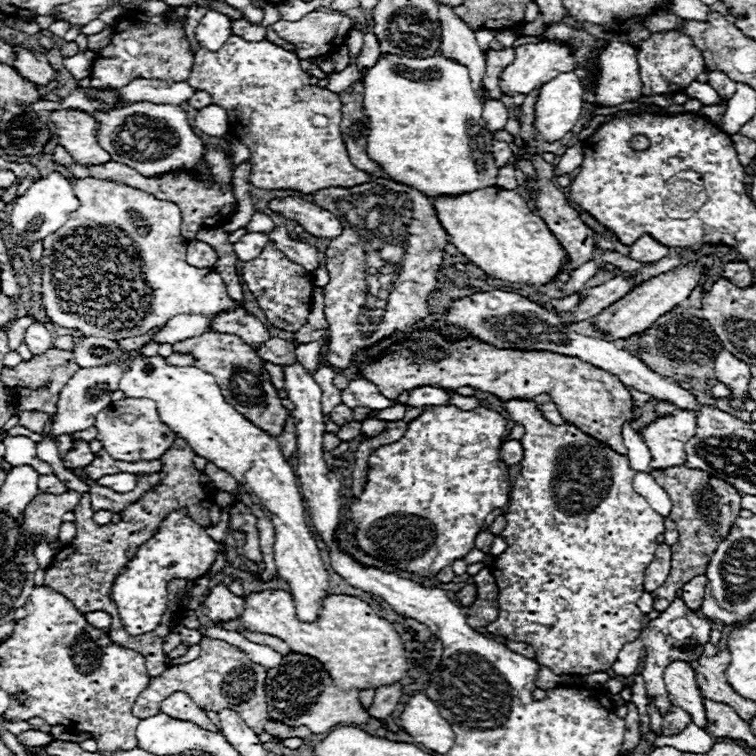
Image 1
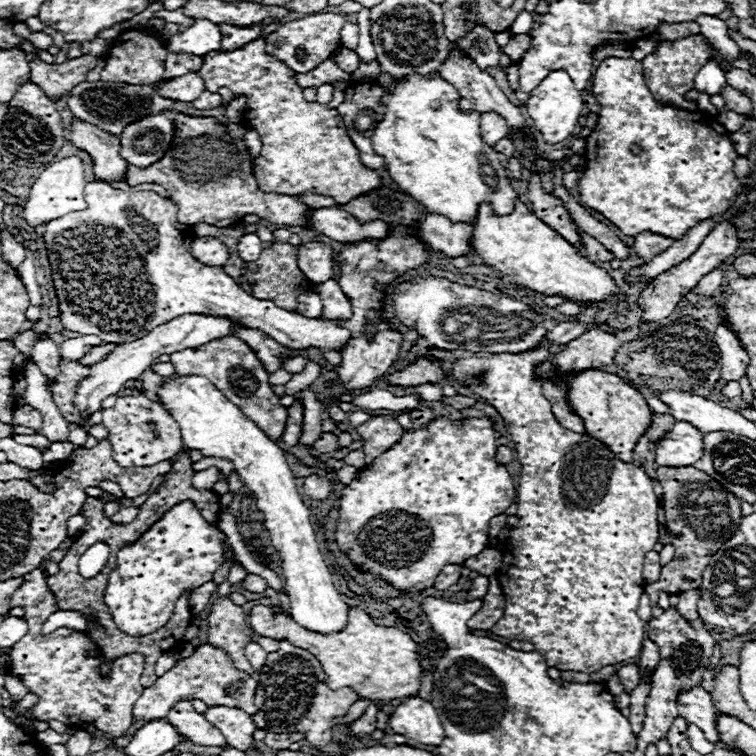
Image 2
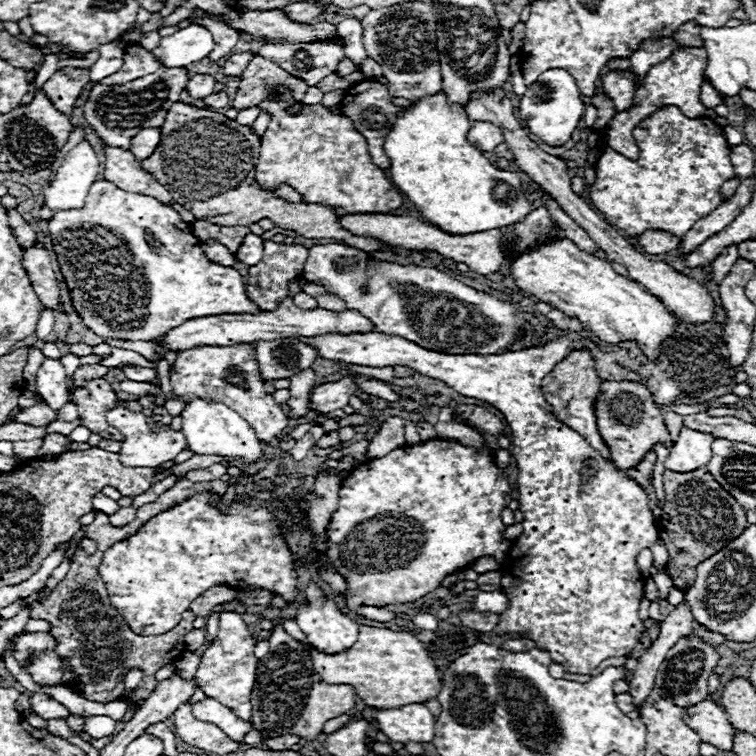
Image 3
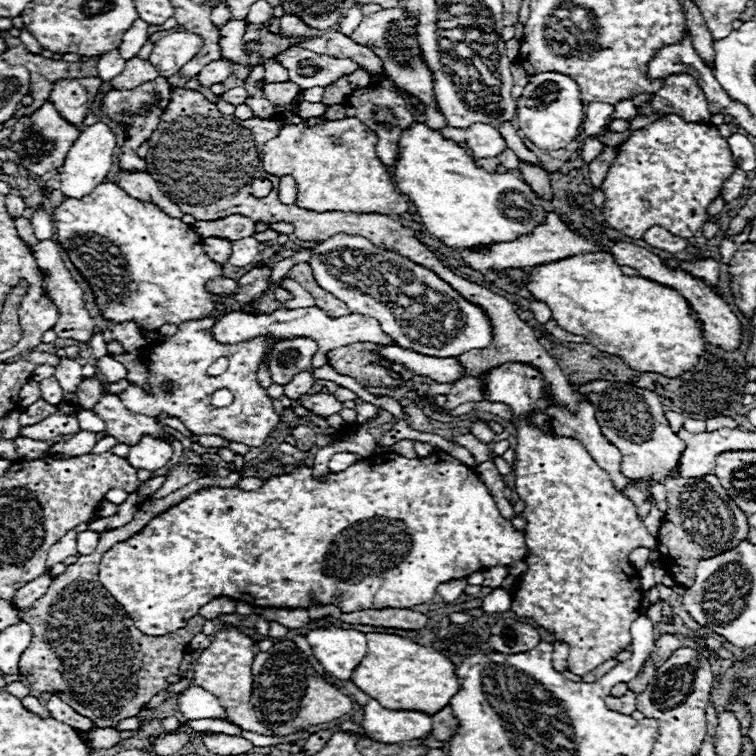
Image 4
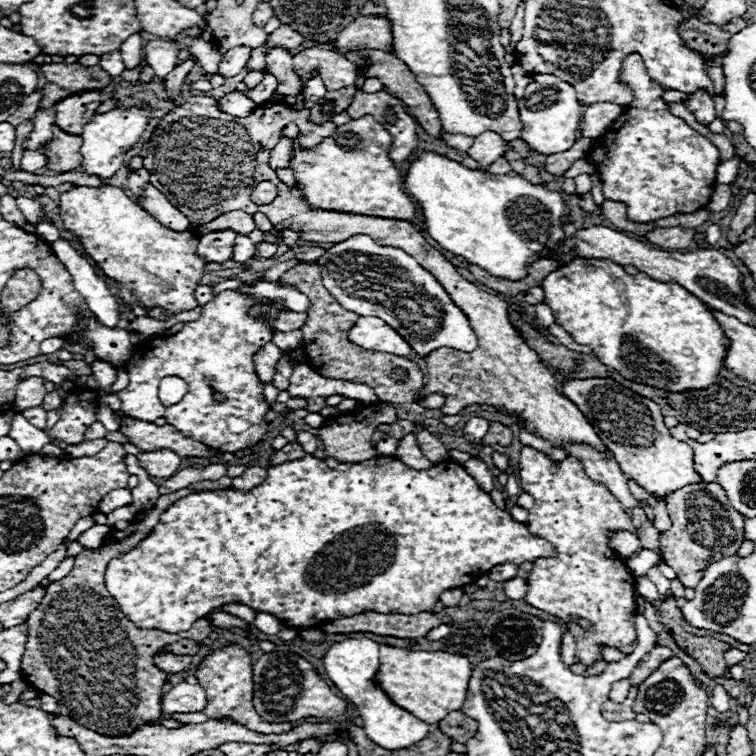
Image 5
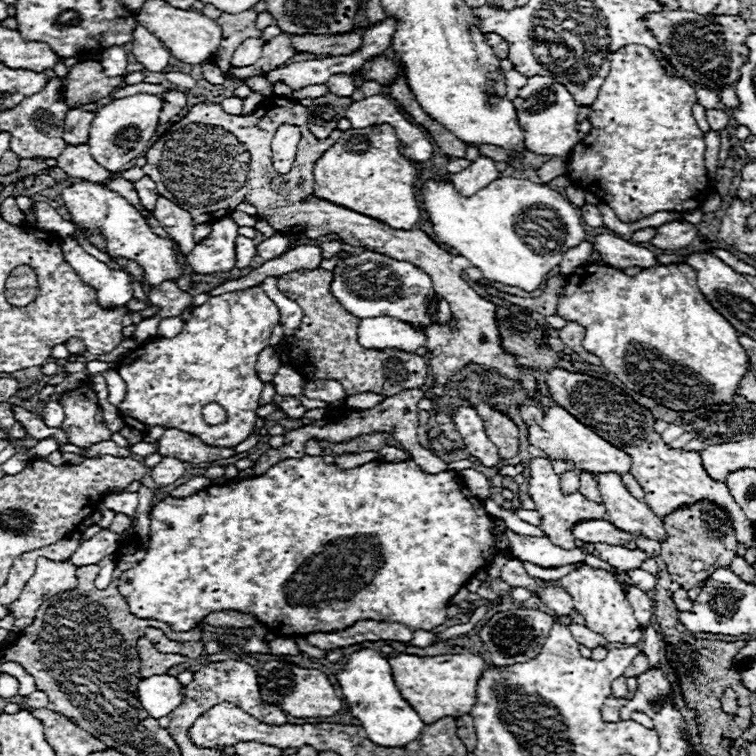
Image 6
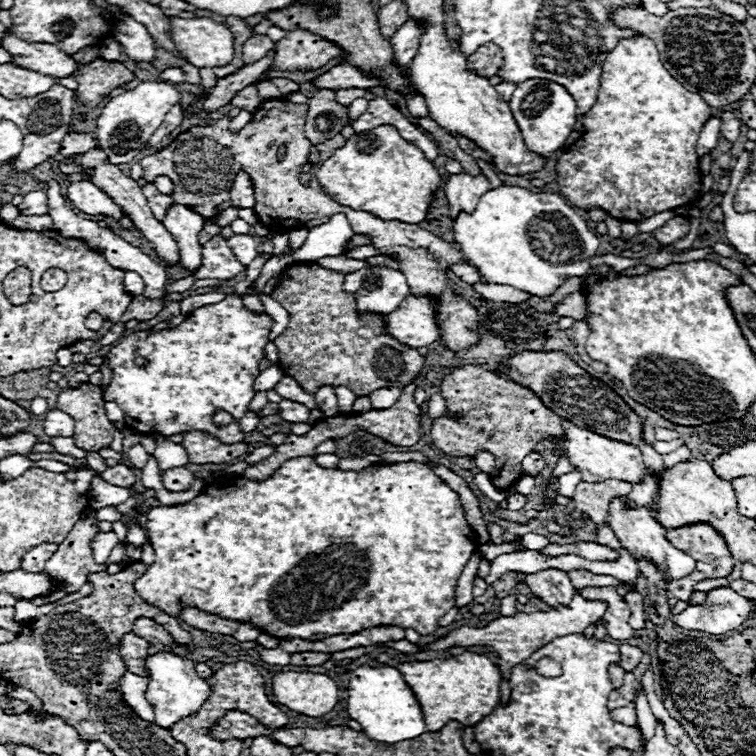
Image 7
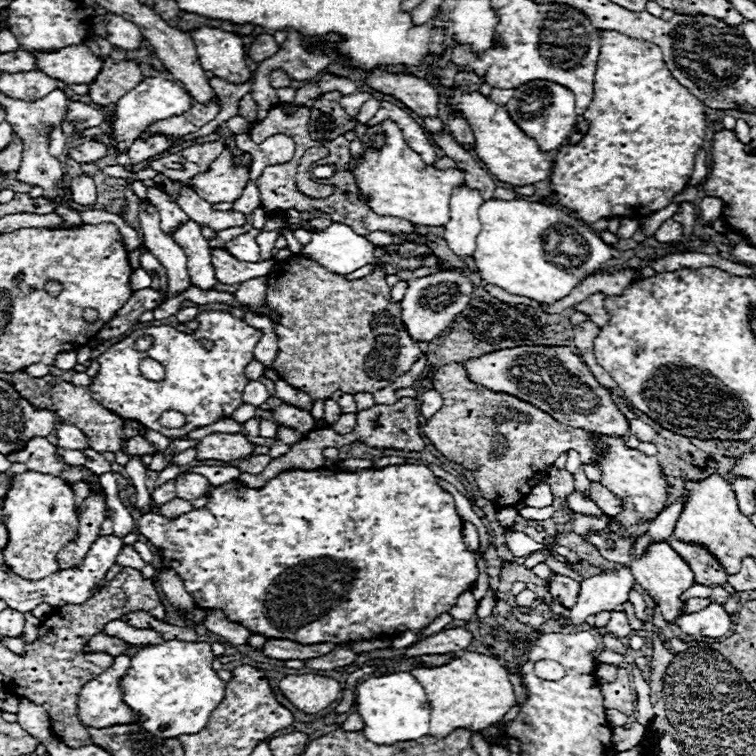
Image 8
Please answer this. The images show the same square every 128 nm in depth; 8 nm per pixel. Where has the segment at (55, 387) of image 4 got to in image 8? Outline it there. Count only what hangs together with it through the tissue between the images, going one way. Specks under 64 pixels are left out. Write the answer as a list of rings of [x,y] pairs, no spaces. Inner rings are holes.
[[[58,422],[56,426],[56,436],[58,436],[58,446],[66,450],[88,450],[88,440],[86,436],[76,428],[66,422]]]

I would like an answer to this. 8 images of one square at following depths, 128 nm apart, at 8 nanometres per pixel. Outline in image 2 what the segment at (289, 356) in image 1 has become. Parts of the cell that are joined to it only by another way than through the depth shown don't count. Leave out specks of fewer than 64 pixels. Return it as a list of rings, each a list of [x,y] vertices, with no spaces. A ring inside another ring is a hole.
[[[304,356],[290,358],[290,360],[286,360],[286,364],[284,364],[284,370],[288,370],[290,374],[298,374],[298,372],[302,372],[304,368],[306,368],[306,358],[304,358]]]

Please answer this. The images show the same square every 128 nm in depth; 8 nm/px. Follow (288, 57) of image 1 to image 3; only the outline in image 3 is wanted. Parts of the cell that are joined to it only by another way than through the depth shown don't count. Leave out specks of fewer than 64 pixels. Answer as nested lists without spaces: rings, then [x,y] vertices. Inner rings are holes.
[[[252,52],[232,54],[232,56],[226,60],[226,64],[224,64],[224,72],[226,72],[226,76],[234,76],[234,78],[242,76],[242,72],[246,70],[246,66],[248,66],[248,62],[250,62],[252,58],[254,58]],[[282,90],[282,100],[278,102],[260,102],[262,110],[268,110],[272,114],[272,120],[268,124],[266,134],[262,136],[262,148],[260,148],[260,158],[256,164],[256,178],[260,186],[266,190],[274,190],[278,184],[290,184],[300,192],[302,202],[306,204],[324,204],[332,208],[342,208],[344,212],[350,214],[368,214],[368,212],[394,212],[402,206],[404,198],[396,190],[396,186],[386,178],[384,170],[372,164],[370,154],[368,154],[368,142],[366,138],[354,128],[352,120],[342,116],[342,114],[330,114],[330,110],[322,104],[314,106],[304,106],[300,116],[288,116],[284,110],[288,104],[294,104],[296,100],[288,90]]]

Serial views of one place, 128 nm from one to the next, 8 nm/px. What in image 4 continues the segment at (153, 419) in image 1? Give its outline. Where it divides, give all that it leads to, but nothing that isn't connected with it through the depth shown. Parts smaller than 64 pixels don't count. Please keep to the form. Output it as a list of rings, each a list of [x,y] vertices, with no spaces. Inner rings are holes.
[[[142,438],[136,446],[130,446],[128,464],[142,470],[164,468],[172,458],[172,446],[156,438]]]

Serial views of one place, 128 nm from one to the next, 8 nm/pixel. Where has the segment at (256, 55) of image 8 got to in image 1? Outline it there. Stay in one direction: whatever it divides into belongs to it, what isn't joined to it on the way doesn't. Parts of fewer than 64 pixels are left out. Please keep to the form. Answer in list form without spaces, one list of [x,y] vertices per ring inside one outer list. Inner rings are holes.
[[[136,80],[120,88],[120,100],[124,102],[152,102],[152,104],[182,104],[188,102],[196,88],[188,82],[164,82],[164,80]]]

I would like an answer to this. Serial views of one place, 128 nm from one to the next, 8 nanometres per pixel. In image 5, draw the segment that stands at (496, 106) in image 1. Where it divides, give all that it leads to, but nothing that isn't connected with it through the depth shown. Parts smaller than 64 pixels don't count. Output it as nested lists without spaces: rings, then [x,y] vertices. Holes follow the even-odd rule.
[[[484,132],[484,134],[476,136],[472,148],[468,150],[468,156],[478,162],[478,170],[488,172],[490,164],[494,164],[508,148],[510,146],[498,134]]]

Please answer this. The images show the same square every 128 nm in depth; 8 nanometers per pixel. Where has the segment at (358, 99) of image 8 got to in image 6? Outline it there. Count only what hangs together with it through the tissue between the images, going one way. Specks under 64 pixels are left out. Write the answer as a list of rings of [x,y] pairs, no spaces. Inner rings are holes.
[[[334,74],[328,80],[326,86],[328,86],[328,92],[332,92],[336,96],[342,96],[342,98],[352,96],[352,92],[356,90],[356,82],[350,76],[346,76],[346,74]]]

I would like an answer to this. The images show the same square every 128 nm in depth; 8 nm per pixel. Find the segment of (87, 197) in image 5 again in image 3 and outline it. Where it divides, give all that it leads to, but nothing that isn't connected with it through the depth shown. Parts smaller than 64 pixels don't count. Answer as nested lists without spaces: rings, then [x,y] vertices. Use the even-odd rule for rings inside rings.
[[[96,180],[86,204],[82,208],[58,210],[50,218],[48,230],[62,276],[72,294],[72,304],[82,316],[82,322],[98,336],[152,340],[190,318],[262,312],[244,294],[244,278],[238,270],[210,262],[200,248],[200,240],[192,234],[190,224],[182,222],[176,210],[152,196],[124,192],[108,180]]]

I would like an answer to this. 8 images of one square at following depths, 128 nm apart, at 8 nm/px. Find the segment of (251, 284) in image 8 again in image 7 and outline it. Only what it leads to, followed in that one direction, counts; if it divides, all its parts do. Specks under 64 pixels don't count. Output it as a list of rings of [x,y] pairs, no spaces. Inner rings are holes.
[[[260,294],[260,300],[262,300],[262,304],[266,306],[266,312],[272,316],[272,332],[270,334],[274,334],[274,338],[278,338],[284,330],[286,330],[286,326],[288,326],[288,318],[290,318],[290,314],[276,302],[276,300],[272,300],[268,294]]]

